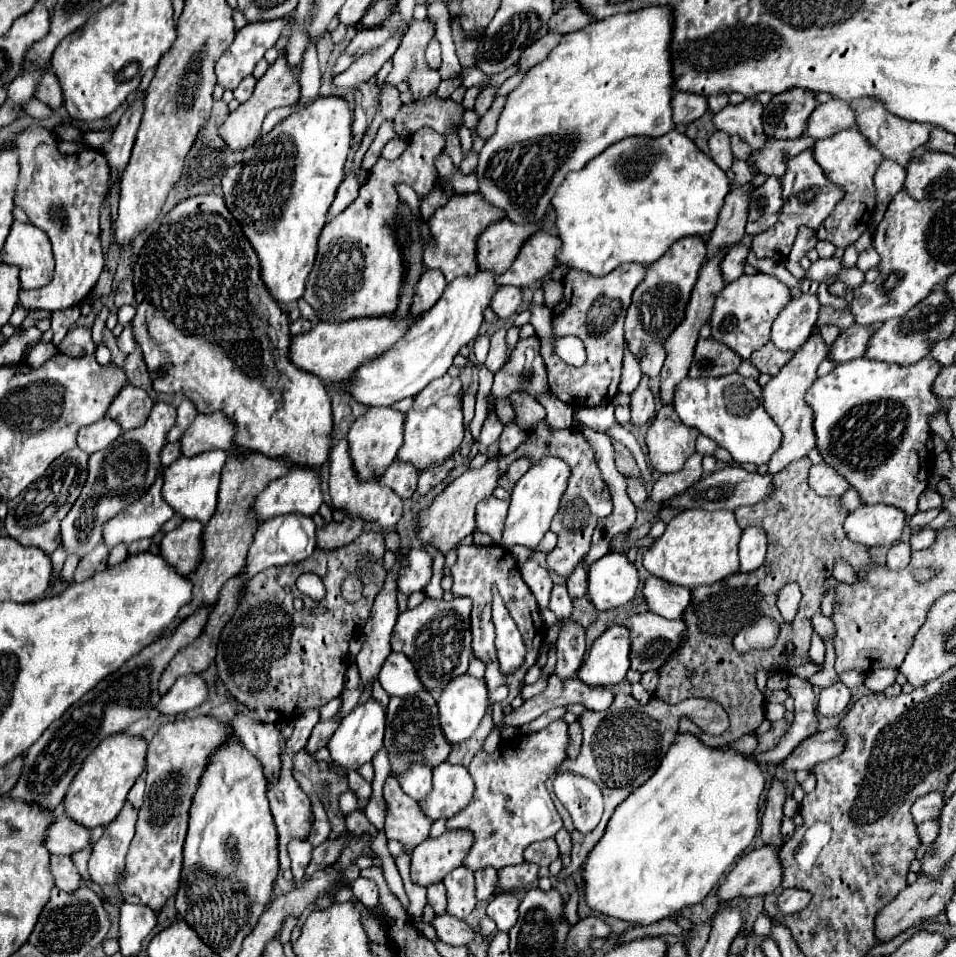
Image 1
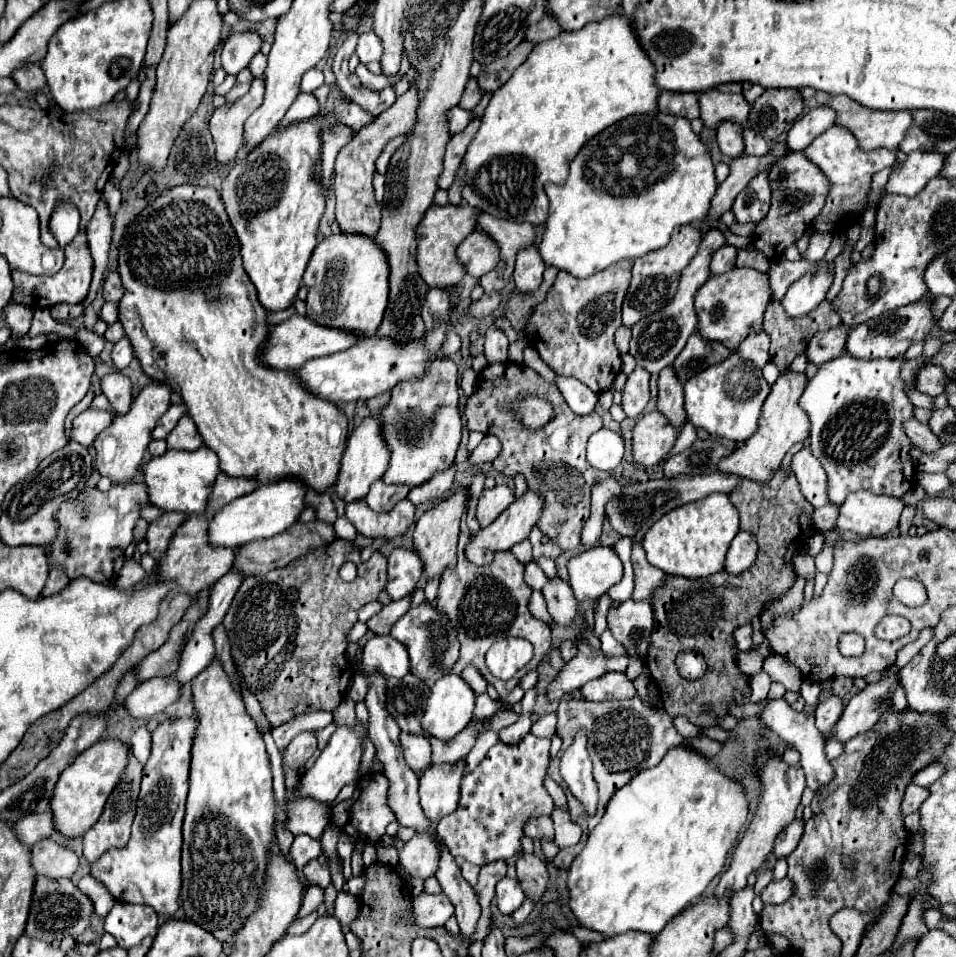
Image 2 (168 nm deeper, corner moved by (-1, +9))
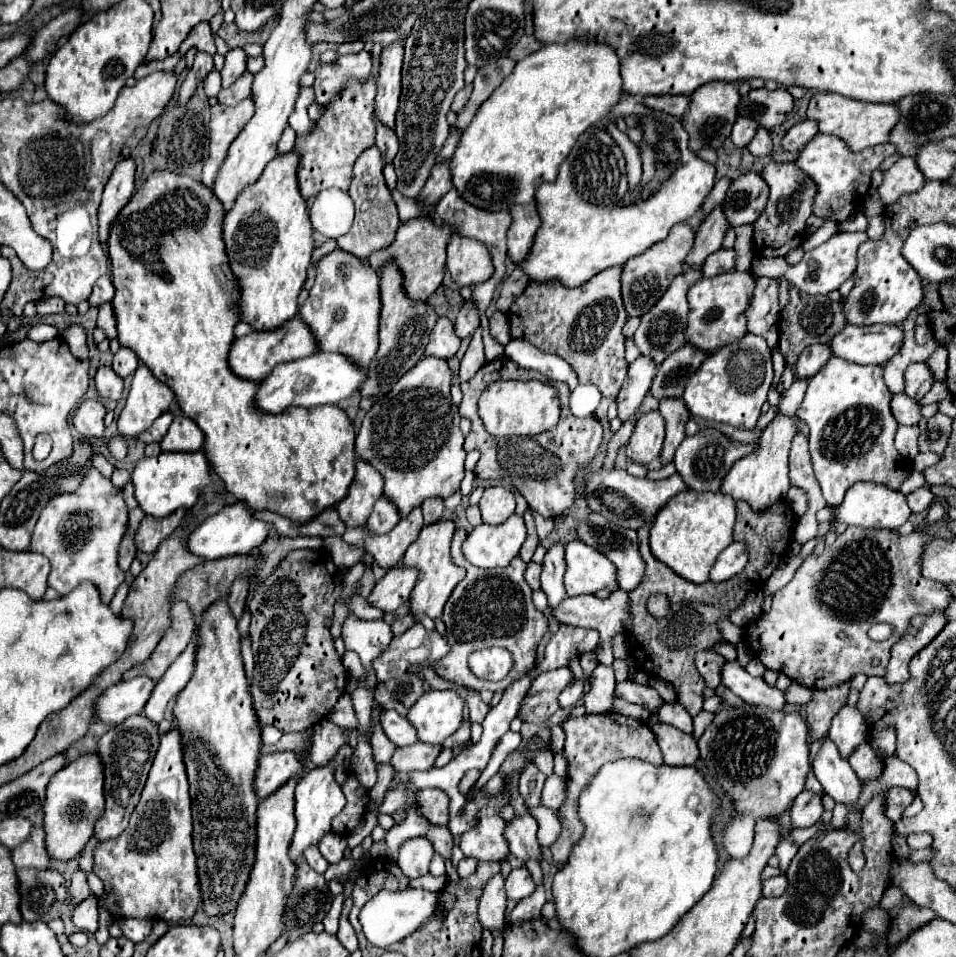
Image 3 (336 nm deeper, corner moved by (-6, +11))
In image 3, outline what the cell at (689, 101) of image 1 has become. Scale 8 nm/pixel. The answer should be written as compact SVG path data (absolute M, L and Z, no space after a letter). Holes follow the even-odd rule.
M645 96L643 102L653 110L661 110L681 118L689 110L691 100L687 96Z

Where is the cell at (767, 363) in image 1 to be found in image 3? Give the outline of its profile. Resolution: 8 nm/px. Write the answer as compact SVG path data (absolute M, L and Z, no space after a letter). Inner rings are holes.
M789 284L789 302L779 314L779 348L785 356L789 368L795 368L797 358L803 348L811 344L825 344L831 342L835 334L839 334L847 326L845 314L841 310L841 302L831 302L827 296L809 296L799 292L795 286Z

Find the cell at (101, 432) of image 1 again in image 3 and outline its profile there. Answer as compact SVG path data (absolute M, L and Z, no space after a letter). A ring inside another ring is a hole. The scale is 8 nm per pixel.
M83 400L73 416L73 426L85 438L103 436L105 432L105 406L97 400Z

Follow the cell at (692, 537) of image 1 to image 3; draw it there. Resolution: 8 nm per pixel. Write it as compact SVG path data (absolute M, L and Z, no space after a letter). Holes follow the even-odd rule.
M685 490L677 494L655 518L649 532L653 556L667 564L681 578L701 584L709 580L717 554L733 542L735 528L735 500L723 492L695 492Z

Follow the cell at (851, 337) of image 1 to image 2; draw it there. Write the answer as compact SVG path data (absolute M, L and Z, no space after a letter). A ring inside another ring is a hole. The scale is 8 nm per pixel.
M844 326L832 328L828 332L818 332L810 342L808 342L808 362L822 366L824 362L838 358L844 354L844 340L848 336L848 330Z

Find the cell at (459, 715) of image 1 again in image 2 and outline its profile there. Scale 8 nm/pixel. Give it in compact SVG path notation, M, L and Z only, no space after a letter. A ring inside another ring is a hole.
M444 674L432 688L426 700L424 716L420 720L422 730L428 738L452 740L460 734L474 710L476 694L456 674Z

